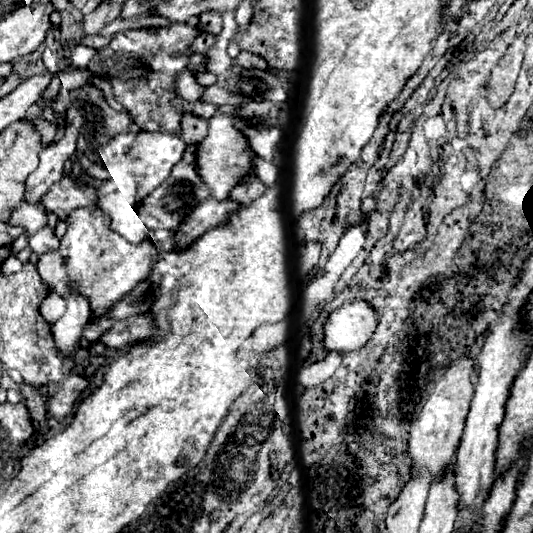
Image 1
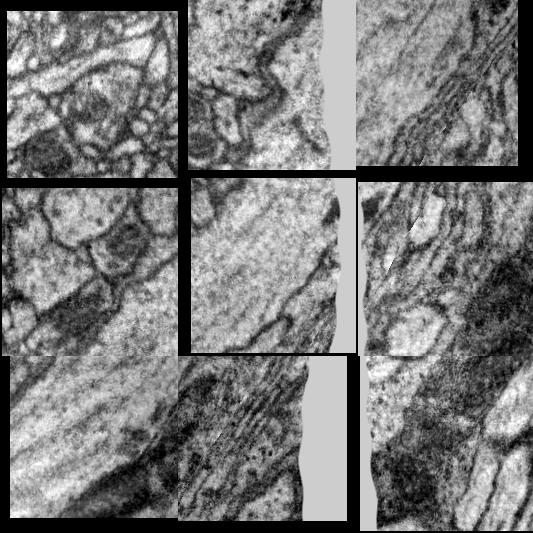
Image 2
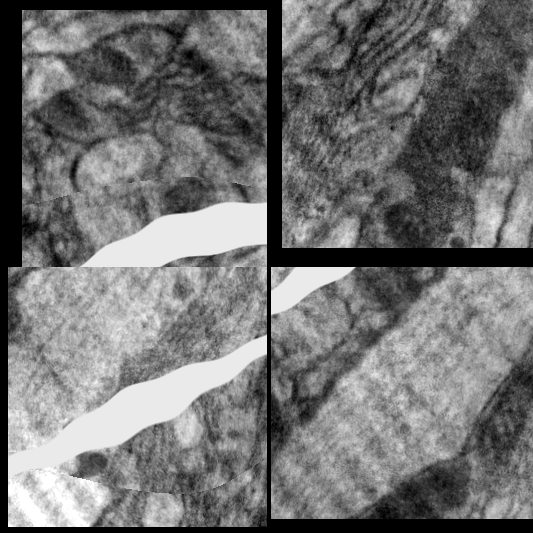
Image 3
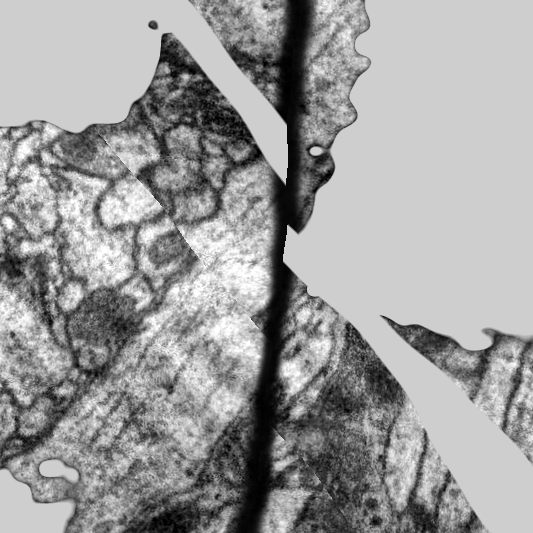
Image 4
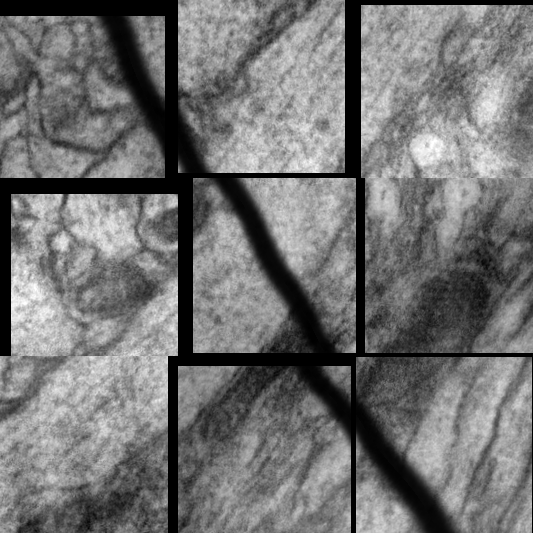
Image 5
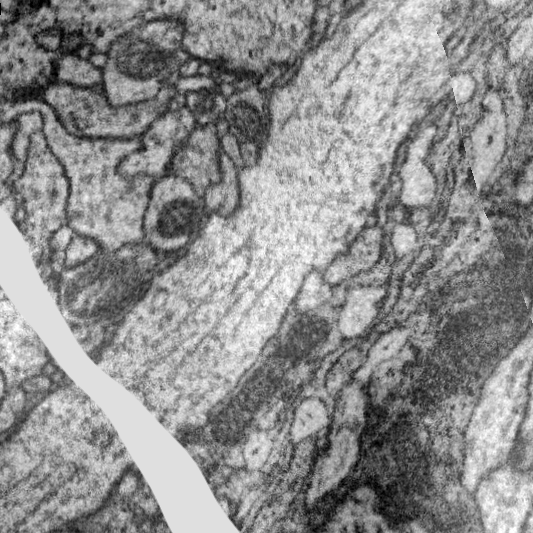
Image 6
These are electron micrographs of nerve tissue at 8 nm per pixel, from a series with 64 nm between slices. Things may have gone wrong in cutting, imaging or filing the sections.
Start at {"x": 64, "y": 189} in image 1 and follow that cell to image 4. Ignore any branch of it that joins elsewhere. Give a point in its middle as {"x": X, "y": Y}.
{"x": 34, "y": 206}

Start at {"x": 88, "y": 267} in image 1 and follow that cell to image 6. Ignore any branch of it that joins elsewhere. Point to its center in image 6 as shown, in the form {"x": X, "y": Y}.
{"x": 101, "y": 207}

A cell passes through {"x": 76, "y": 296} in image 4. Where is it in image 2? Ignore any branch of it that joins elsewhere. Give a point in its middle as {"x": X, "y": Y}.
{"x": 25, "y": 319}

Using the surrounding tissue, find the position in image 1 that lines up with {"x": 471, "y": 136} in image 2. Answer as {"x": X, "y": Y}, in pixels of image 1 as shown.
{"x": 425, "y": 152}

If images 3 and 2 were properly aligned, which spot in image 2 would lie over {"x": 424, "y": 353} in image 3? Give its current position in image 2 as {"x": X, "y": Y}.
{"x": 111, "y": 361}

